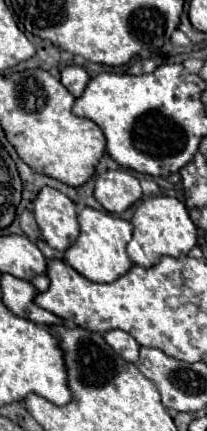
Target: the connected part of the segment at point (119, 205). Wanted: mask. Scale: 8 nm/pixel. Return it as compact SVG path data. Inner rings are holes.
M120 167L96 178L94 196L108 212L120 214L142 198L142 188L132 171Z

